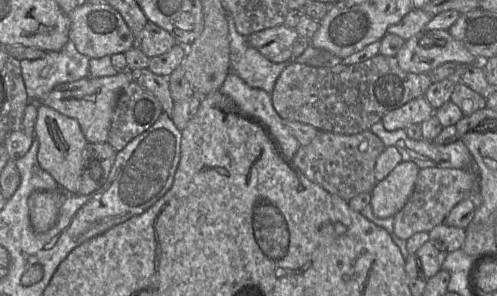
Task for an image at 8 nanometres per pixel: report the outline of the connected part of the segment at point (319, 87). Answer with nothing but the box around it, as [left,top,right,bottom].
[271,53,431,135]

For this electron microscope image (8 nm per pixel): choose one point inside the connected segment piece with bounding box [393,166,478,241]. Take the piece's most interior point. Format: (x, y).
(437, 190)

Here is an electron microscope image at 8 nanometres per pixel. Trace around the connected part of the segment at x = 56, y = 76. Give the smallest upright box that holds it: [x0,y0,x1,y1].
[20,40,89,104]

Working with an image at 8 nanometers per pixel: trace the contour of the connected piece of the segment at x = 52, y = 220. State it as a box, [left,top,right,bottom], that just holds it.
[28,191,65,233]

